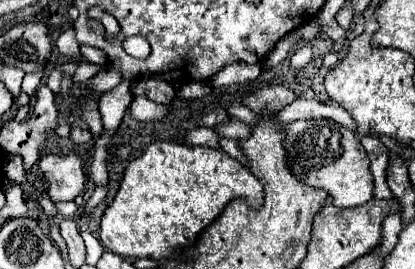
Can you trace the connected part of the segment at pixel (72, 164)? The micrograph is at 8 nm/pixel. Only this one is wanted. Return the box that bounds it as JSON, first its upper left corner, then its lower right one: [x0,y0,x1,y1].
[38,154,86,202]

